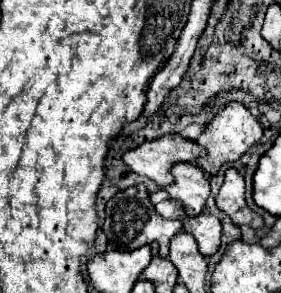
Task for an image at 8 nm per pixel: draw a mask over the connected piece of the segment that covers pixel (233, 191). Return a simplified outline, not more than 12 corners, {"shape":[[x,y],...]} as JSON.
{"shape":[[226,170],[216,206],[238,226],[260,230],[262,216],[244,202],[244,178]]}

